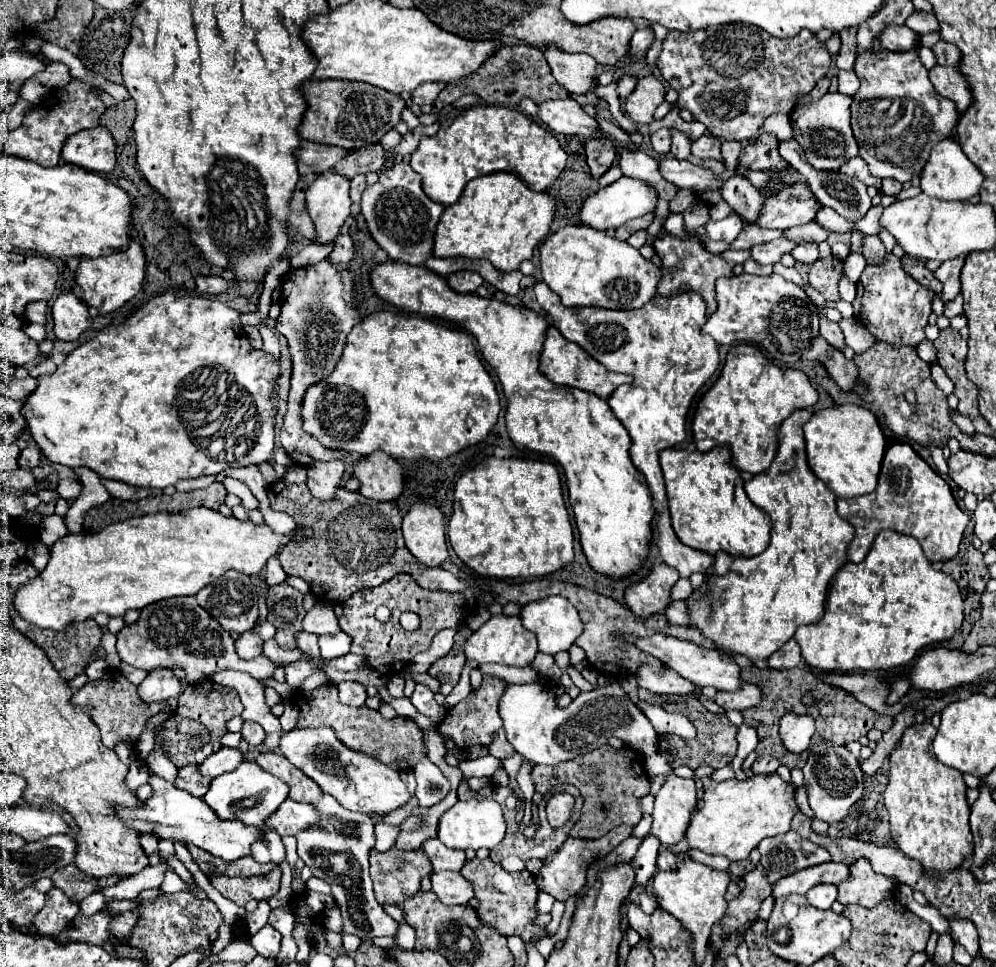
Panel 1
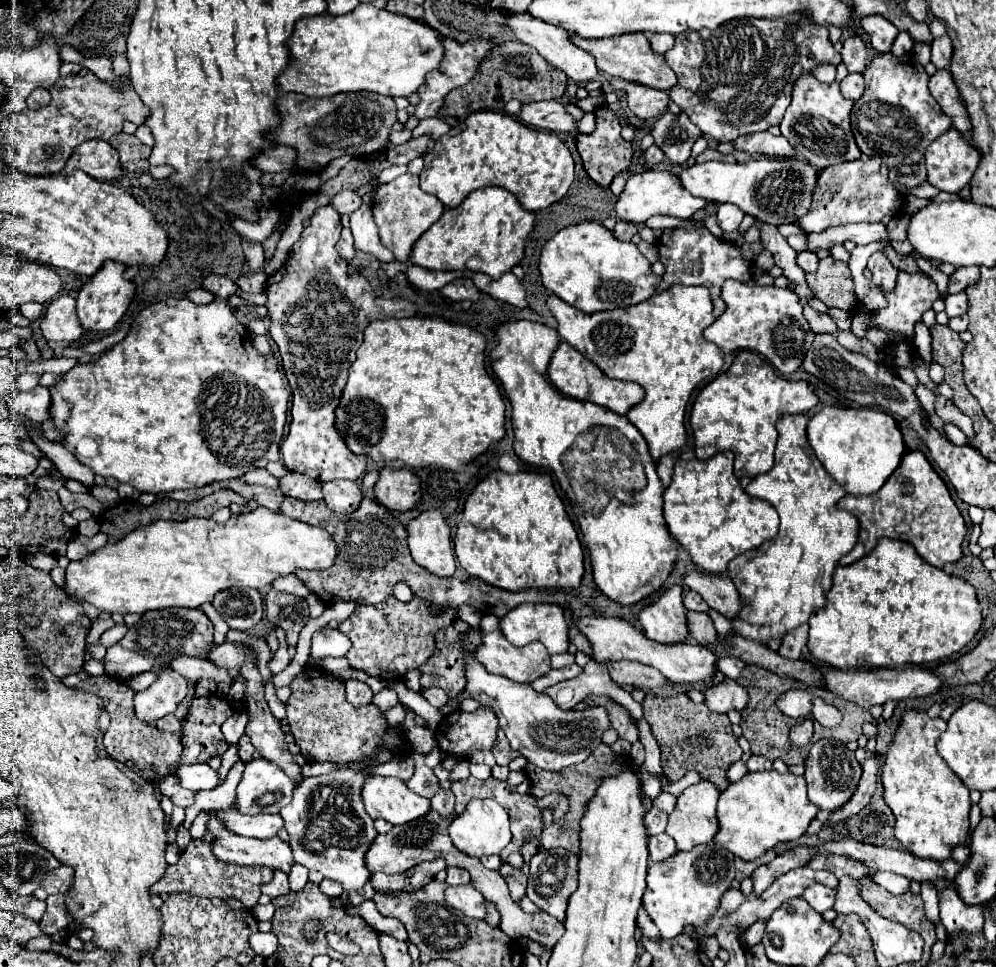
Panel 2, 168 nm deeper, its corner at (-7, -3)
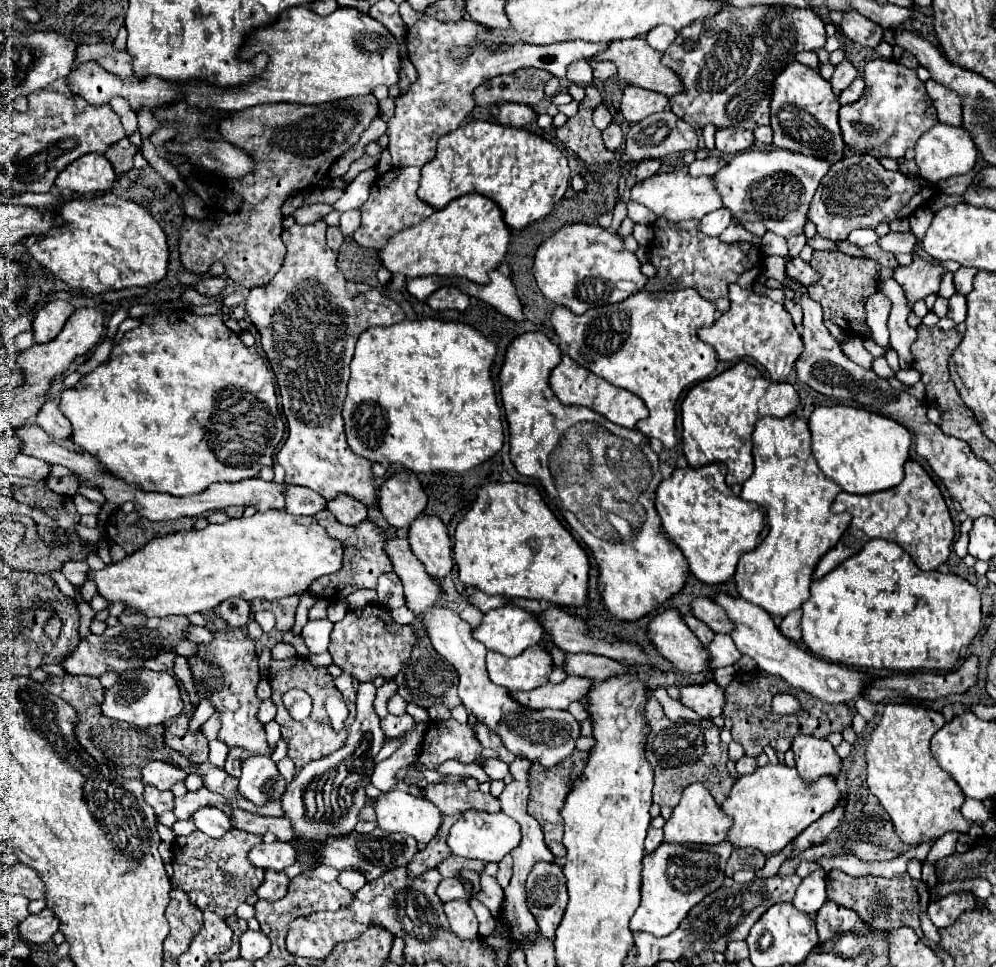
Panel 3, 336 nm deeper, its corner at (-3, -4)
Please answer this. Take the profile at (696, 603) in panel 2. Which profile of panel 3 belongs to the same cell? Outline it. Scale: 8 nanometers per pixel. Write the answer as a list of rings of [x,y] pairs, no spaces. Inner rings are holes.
[[[698,598],[692,602],[692,614],[706,622],[716,634],[730,634],[734,624],[726,616],[726,612],[712,600],[712,598]]]

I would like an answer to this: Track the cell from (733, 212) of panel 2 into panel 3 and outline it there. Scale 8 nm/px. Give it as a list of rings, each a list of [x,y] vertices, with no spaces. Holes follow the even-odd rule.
[[[728,208],[716,210],[716,212],[712,212],[712,214],[708,214],[708,216],[704,216],[704,218],[700,220],[700,230],[702,230],[706,236],[720,236],[720,232],[722,232],[724,228],[728,228],[730,222],[732,222],[732,214],[730,214]]]

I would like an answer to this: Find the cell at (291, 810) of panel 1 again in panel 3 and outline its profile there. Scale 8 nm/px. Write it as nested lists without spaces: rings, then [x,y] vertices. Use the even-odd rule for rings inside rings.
[[[204,806],[198,812],[194,812],[192,820],[194,820],[196,830],[204,832],[210,838],[220,838],[220,836],[224,836],[228,832],[228,828],[232,828],[226,814],[222,810],[212,808],[212,806]]]

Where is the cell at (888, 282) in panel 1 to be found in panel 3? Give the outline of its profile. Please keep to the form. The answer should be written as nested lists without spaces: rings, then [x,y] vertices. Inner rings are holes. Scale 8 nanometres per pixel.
[[[914,256],[912,264],[898,266],[894,270],[894,280],[904,288],[910,304],[914,304],[916,300],[924,300],[928,294],[938,292],[944,272],[946,268],[940,262],[928,262]]]

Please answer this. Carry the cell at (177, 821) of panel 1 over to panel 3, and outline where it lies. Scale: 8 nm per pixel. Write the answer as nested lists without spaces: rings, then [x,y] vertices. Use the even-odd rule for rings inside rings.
[[[272,842],[272,844],[256,844],[250,850],[250,862],[264,870],[276,870],[284,872],[290,864],[296,862],[296,848],[288,842]]]

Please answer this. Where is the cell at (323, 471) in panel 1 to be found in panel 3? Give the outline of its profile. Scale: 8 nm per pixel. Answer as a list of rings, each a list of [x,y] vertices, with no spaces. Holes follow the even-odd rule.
[[[336,498],[336,502],[328,502],[328,510],[336,516],[340,524],[356,526],[366,520],[366,506],[360,506],[360,502],[352,502],[352,498]]]

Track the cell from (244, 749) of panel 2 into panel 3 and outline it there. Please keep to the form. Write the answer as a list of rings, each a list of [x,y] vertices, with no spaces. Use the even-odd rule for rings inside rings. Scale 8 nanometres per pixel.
[[[230,748],[228,756],[226,756],[226,762],[224,762],[224,770],[226,770],[230,776],[240,778],[240,764],[242,764],[242,750]]]

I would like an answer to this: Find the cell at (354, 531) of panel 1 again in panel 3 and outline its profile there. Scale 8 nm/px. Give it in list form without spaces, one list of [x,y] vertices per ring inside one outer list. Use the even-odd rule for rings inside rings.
[[[322,510],[314,516],[332,538],[338,538],[344,546],[344,566],[330,576],[318,578],[312,586],[310,586],[310,594],[326,598],[330,602],[344,598],[360,588],[376,588],[378,576],[384,572],[392,570],[392,562],[388,562],[388,556],[384,554],[384,542],[386,542],[386,532],[378,526],[374,526],[370,520],[364,520],[360,526],[342,526],[328,510]]]

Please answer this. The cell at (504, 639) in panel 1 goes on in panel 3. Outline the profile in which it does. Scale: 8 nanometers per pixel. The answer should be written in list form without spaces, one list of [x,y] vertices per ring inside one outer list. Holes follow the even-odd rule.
[[[536,646],[524,650],[516,658],[504,658],[502,654],[488,652],[486,668],[496,686],[506,690],[534,690],[548,682],[554,664],[550,654]]]

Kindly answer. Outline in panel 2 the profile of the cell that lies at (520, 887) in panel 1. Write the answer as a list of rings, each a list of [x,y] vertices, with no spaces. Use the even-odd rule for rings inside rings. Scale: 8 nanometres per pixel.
[[[508,863],[500,865],[500,875],[506,879],[508,889],[510,889],[510,897],[520,903],[522,897],[526,897],[526,885],[528,885],[528,865],[524,865],[520,871]]]

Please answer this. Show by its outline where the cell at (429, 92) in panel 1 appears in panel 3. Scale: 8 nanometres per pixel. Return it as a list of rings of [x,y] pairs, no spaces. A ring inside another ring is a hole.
[[[422,14],[416,20],[416,24],[412,28],[408,28],[408,32],[406,32],[408,58],[414,64],[418,78],[410,86],[410,90],[396,100],[396,112],[388,120],[386,134],[390,136],[388,150],[390,150],[390,156],[392,156],[392,166],[418,166],[418,168],[422,168],[424,164],[428,164],[434,158],[434,154],[436,154],[436,140],[442,134],[454,132],[464,122],[464,118],[468,118],[472,114],[472,110],[476,106],[476,102],[474,102],[474,90],[480,84],[484,84],[488,78],[494,78],[494,76],[500,76],[500,74],[514,74],[516,70],[522,70],[522,68],[542,68],[542,70],[550,72],[556,78],[562,78],[566,74],[566,68],[568,68],[570,62],[582,60],[582,58],[584,60],[594,58],[596,54],[600,54],[600,52],[604,52],[608,48],[606,42],[592,44],[592,42],[576,40],[576,42],[558,42],[556,46],[512,46],[512,50],[498,50],[496,54],[492,54],[492,50],[476,44],[474,38],[480,36],[480,34],[484,34],[484,26],[476,24],[472,20],[440,22],[440,20],[436,20],[436,18],[428,16],[428,14]],[[464,44],[472,44],[474,46],[472,54],[462,64],[452,62],[452,58],[448,56],[448,50],[452,46],[464,46]]]

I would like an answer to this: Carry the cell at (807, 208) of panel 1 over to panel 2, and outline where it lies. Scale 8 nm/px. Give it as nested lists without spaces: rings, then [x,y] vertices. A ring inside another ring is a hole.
[[[862,155],[856,161],[832,165],[820,171],[818,181],[814,185],[812,203],[806,215],[798,219],[798,225],[806,233],[824,231],[832,225],[860,223],[860,221],[882,221],[884,217],[894,217],[900,213],[902,195],[896,191],[892,181],[888,179],[888,167],[880,157]]]

